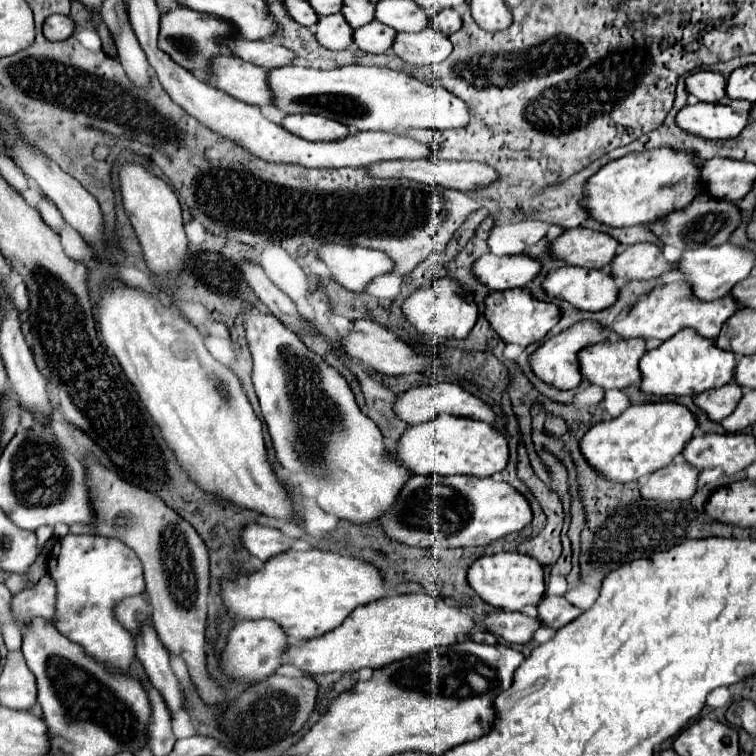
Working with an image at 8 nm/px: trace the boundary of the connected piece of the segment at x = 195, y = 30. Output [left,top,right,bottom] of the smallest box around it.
[158,7,232,81]

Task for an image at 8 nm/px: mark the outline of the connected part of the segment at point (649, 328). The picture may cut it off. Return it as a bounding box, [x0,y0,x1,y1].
[612,281,740,341]

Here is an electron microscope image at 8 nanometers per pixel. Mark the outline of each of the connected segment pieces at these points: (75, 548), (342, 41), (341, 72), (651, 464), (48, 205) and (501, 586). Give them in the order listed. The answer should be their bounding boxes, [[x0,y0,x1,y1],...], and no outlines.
[[48,535,144,671],[316,13,354,51],[268,65,470,131],[580,401,698,483],[38,196,64,233],[468,551,546,611]]

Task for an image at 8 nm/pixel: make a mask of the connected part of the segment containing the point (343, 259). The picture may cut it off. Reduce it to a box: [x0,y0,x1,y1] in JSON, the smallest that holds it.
[320,243,394,291]

